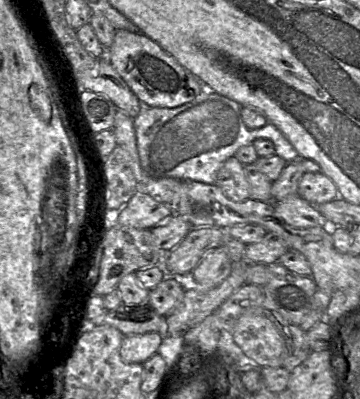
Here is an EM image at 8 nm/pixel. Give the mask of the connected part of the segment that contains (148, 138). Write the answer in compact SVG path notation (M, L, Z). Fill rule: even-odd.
M207 88L192 102L175 108L150 107L141 103L141 110L133 119L141 168L152 179L175 178L215 184L224 162L234 157L241 147L252 145L257 139L272 141L275 154L288 163L299 159L296 149L272 123L249 129L241 117L242 107Z

